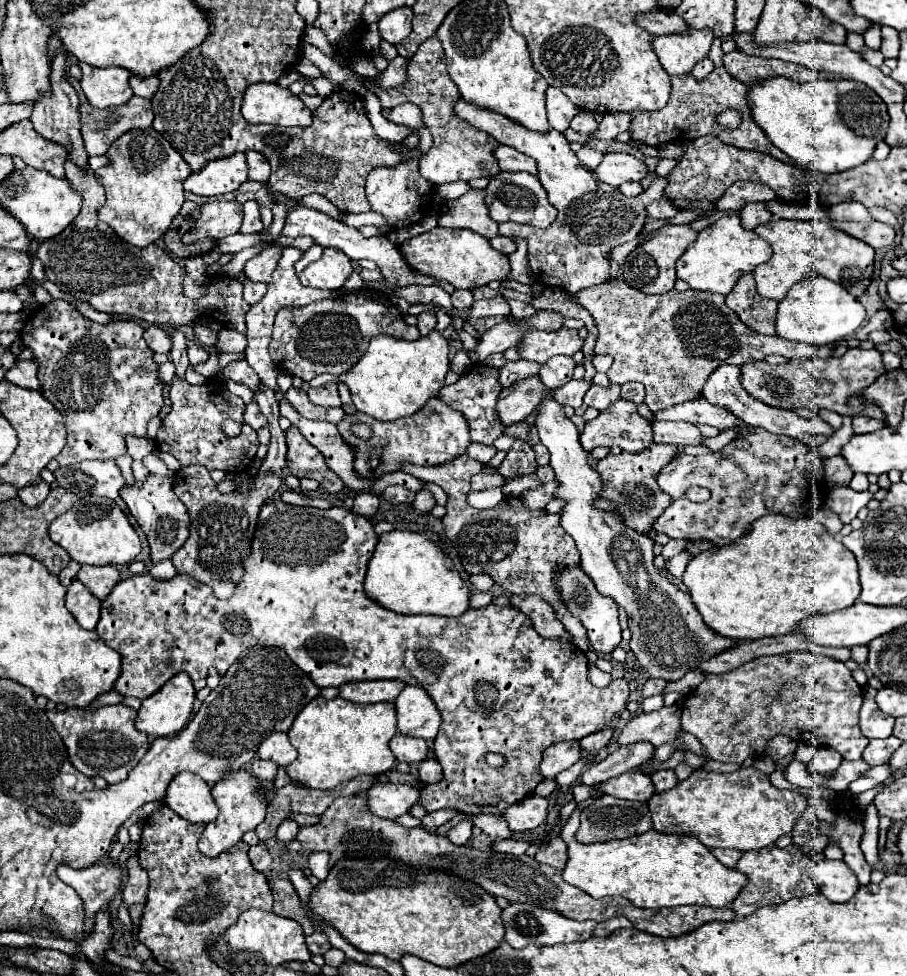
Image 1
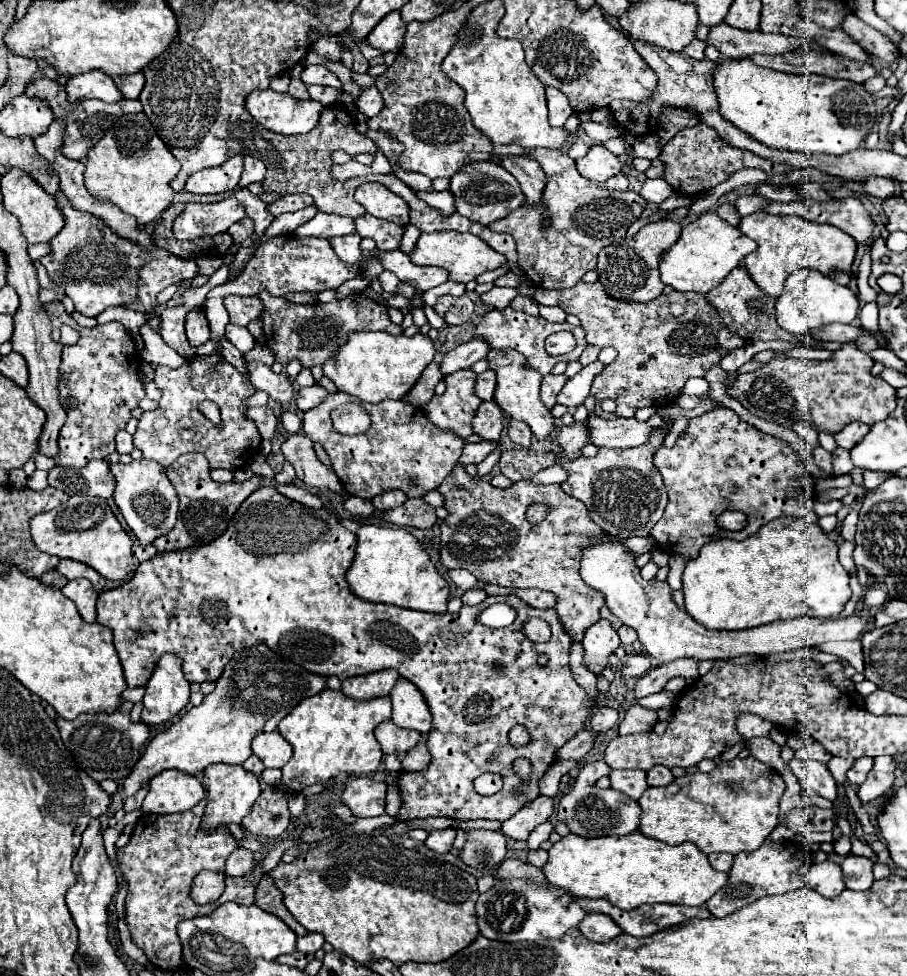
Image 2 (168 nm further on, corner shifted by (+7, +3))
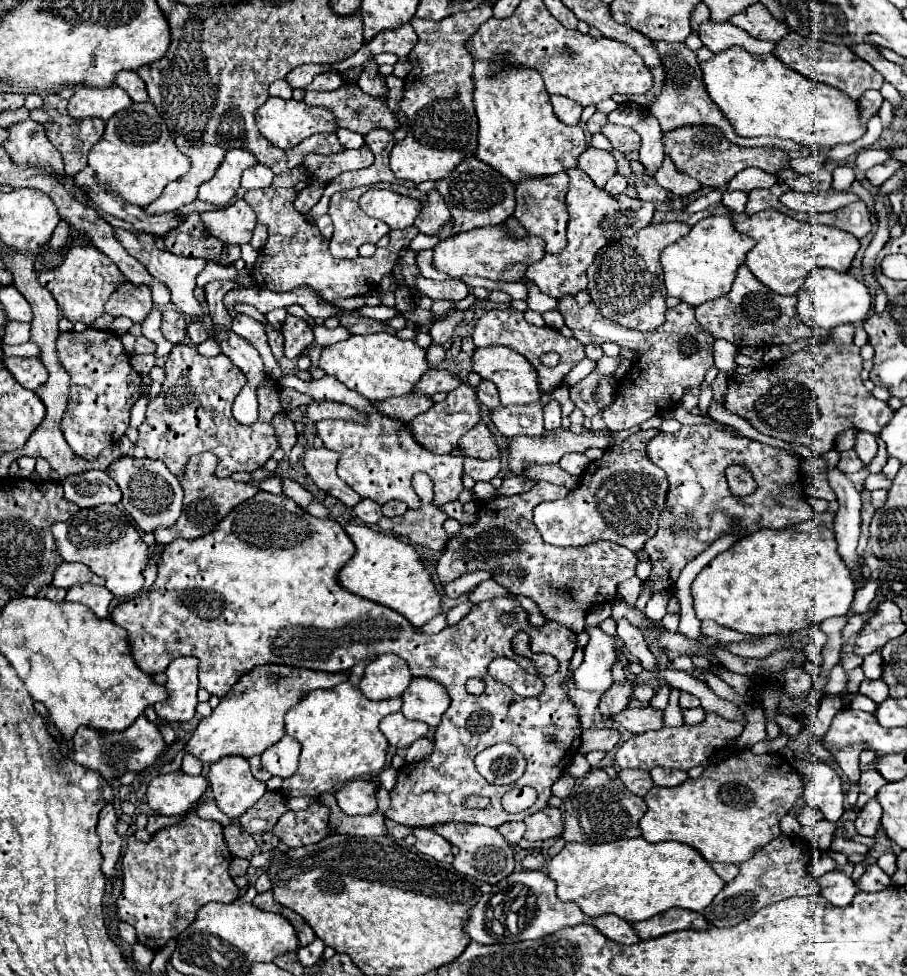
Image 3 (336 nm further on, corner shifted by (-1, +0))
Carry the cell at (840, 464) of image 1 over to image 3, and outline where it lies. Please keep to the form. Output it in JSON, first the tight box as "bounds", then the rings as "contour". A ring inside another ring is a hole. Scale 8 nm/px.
{"bounds":[837,450,863,474],"contour":[[[847,450],[847,452],[841,452],[841,460],[837,468],[843,474],[851,474],[851,472],[859,472],[863,468],[863,462],[859,460],[859,456],[855,456],[855,450]]]}

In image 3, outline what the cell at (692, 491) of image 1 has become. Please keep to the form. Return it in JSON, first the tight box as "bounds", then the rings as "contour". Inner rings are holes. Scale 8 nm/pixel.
{"bounds":[535,430,667,552],"contour":[[[637,430],[617,446],[605,450],[601,460],[587,466],[581,482],[563,500],[541,502],[535,508],[535,526],[547,544],[587,546],[591,542],[609,540],[639,552],[643,544],[657,532],[657,520],[667,498],[665,472],[647,458],[647,442],[657,430]]]}

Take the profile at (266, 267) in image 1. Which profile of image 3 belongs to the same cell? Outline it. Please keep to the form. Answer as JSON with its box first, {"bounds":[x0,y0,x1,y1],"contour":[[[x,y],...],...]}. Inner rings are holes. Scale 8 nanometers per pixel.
{"bounds":[243,188,419,302],"contour":[[[263,188],[263,190],[247,190],[243,200],[253,208],[257,220],[269,226],[267,244],[259,250],[259,258],[255,262],[255,282],[259,288],[267,288],[273,292],[289,292],[297,286],[311,286],[317,290],[327,302],[335,302],[335,298],[353,298],[363,296],[375,286],[379,286],[381,278],[391,272],[397,254],[401,248],[407,248],[411,240],[419,234],[415,226],[407,230],[391,230],[391,240],[385,248],[377,250],[371,258],[355,258],[355,260],[339,260],[329,252],[329,240],[325,240],[319,228],[299,214],[293,208],[291,190],[287,188]]]}

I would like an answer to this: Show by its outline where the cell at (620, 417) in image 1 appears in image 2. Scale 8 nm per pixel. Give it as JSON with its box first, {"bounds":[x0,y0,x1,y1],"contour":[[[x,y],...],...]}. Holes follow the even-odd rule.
{"bounds":[557,423,589,459],"contour":[[[587,423],[559,425],[557,441],[563,445],[565,457],[569,457],[569,459],[581,457],[581,449],[589,443],[589,437],[587,437]]]}

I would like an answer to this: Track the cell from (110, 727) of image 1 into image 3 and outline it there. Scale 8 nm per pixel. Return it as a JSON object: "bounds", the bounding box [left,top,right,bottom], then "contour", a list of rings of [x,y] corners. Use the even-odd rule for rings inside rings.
{"bounds":[73,716,165,780],"contour":[[[139,716],[131,728],[125,732],[111,732],[111,734],[99,734],[91,728],[79,728],[73,736],[75,742],[75,754],[73,760],[85,768],[97,770],[105,780],[119,778],[125,772],[143,772],[147,766],[151,766],[159,758],[159,748],[165,748],[163,736],[155,724],[151,724],[145,716]]]}

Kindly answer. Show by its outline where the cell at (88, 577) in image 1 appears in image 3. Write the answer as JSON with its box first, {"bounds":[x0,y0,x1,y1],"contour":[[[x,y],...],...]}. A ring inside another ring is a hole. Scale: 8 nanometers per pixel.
{"bounds":[53,562,103,588],"contour":[[[61,562],[59,568],[55,570],[53,582],[55,588],[71,588],[75,584],[83,584],[83,582],[91,582],[91,584],[103,584],[103,578],[95,576],[87,566],[83,564],[71,564],[71,562]]]}

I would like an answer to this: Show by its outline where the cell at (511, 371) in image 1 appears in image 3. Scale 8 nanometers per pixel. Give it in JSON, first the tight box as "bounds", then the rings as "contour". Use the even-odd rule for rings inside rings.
{"bounds":[477,380,499,408],"contour":[[[481,380],[481,384],[477,386],[477,398],[479,398],[479,402],[483,402],[487,408],[499,406],[497,388],[495,388],[495,384],[491,384],[489,380]]]}

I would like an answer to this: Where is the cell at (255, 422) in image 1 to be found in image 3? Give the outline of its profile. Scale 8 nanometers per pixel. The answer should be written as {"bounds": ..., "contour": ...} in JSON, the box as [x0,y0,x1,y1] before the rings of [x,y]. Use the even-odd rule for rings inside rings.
{"bounds":[273,412,297,452],"contour":[[[285,412],[283,414],[277,414],[273,418],[273,426],[275,426],[275,432],[279,436],[279,446],[285,452],[289,452],[295,446],[295,442],[297,442],[297,430],[295,430],[291,418]]]}

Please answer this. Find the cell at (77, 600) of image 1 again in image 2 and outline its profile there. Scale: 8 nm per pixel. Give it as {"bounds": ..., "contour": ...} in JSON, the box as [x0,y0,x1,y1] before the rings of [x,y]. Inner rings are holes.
{"bounds":[61,579,97,623],"contour":[[[71,579],[61,591],[63,591],[65,597],[69,597],[77,605],[77,611],[83,617],[85,623],[95,621],[97,593],[93,593],[93,587],[87,579]]]}

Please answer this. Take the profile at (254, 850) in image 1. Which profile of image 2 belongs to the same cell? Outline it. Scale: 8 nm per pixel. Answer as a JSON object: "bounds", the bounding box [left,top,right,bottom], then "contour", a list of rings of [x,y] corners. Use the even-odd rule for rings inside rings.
{"bounds":[225,847,255,877],"contour":[[[239,847],[239,849],[235,849],[229,855],[229,859],[225,863],[225,873],[235,877],[244,876],[248,871],[253,869],[254,861],[255,855],[249,849]]]}

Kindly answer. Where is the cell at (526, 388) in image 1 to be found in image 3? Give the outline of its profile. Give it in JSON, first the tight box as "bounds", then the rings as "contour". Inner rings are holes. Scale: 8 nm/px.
{"bounds":[459,422,499,460],"contour":[[[479,422],[477,428],[471,428],[471,432],[467,432],[459,440],[459,450],[463,452],[463,456],[479,458],[479,460],[491,460],[499,456],[497,442],[483,422]]]}

